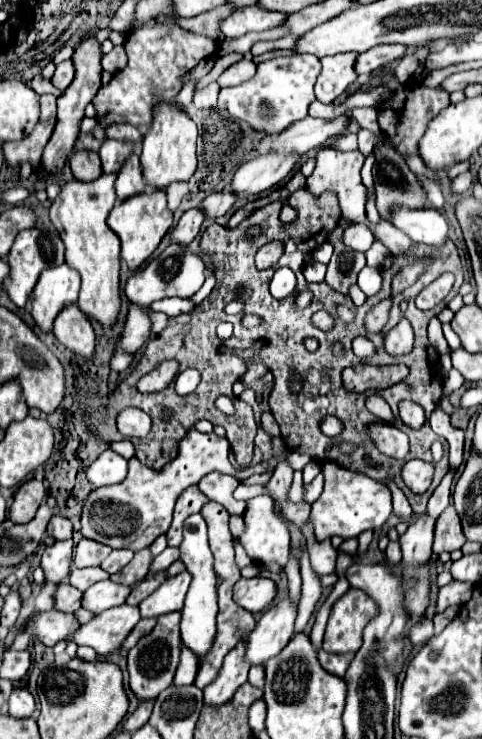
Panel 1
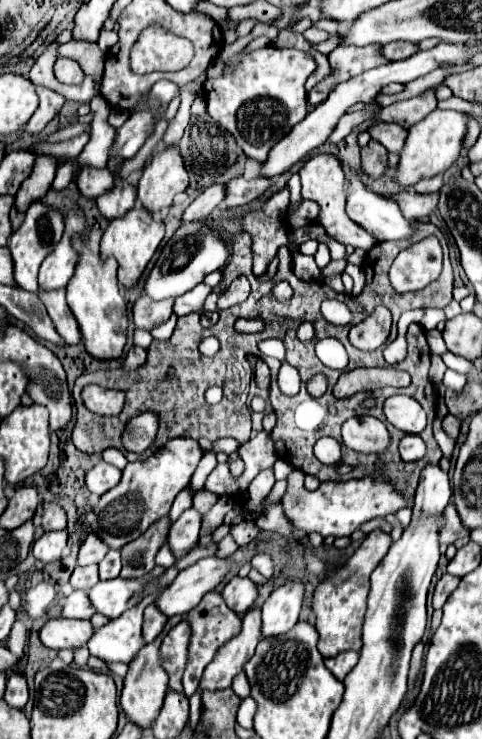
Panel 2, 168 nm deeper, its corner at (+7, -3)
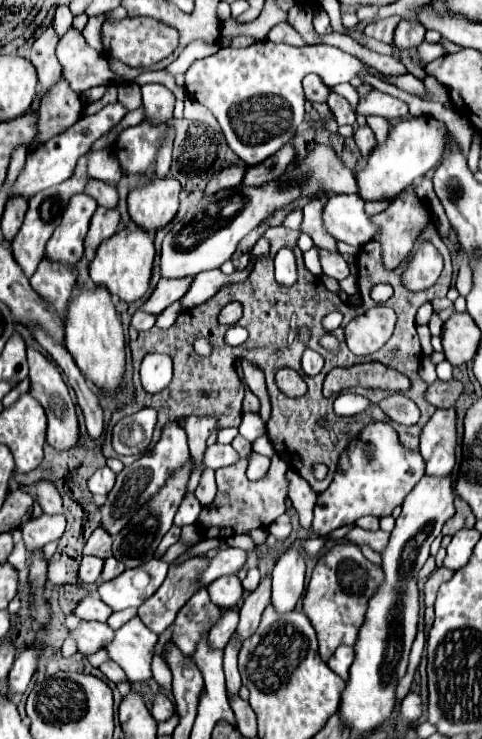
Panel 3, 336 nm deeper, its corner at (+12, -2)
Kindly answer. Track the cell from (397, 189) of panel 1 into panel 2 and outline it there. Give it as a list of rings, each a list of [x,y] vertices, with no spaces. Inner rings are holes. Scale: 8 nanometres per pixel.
[[[369,140],[367,146],[361,148],[361,164],[365,174],[377,178],[387,172],[387,150],[383,144]]]

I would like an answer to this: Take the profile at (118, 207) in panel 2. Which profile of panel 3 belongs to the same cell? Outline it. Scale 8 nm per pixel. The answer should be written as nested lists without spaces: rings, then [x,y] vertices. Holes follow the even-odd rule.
[[[98,207],[92,221],[90,221],[90,231],[86,235],[86,245],[88,247],[98,247],[104,239],[112,237],[112,233],[118,231],[118,223],[120,223],[120,213],[118,209],[106,209],[106,207]]]

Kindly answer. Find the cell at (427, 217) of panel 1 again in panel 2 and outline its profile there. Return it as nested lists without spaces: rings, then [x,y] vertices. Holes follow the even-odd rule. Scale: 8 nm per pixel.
[[[351,174],[351,190],[347,194],[347,214],[353,222],[369,230],[377,242],[407,238],[415,230],[415,222],[405,220],[399,206],[393,200],[385,200],[371,192],[355,174]]]

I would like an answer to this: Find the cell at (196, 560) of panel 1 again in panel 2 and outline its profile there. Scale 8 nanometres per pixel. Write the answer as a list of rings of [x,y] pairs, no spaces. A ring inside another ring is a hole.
[[[193,508],[185,510],[179,516],[179,520],[173,522],[169,536],[167,536],[167,542],[171,544],[175,558],[185,556],[191,548],[197,546],[199,528],[201,528],[201,514],[197,514],[197,510],[193,510]]]

